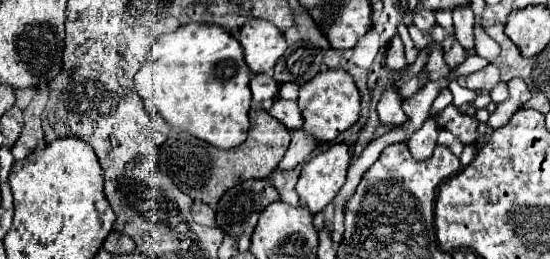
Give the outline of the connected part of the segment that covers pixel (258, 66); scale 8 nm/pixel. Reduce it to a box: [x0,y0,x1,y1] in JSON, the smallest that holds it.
[238,19,286,73]

